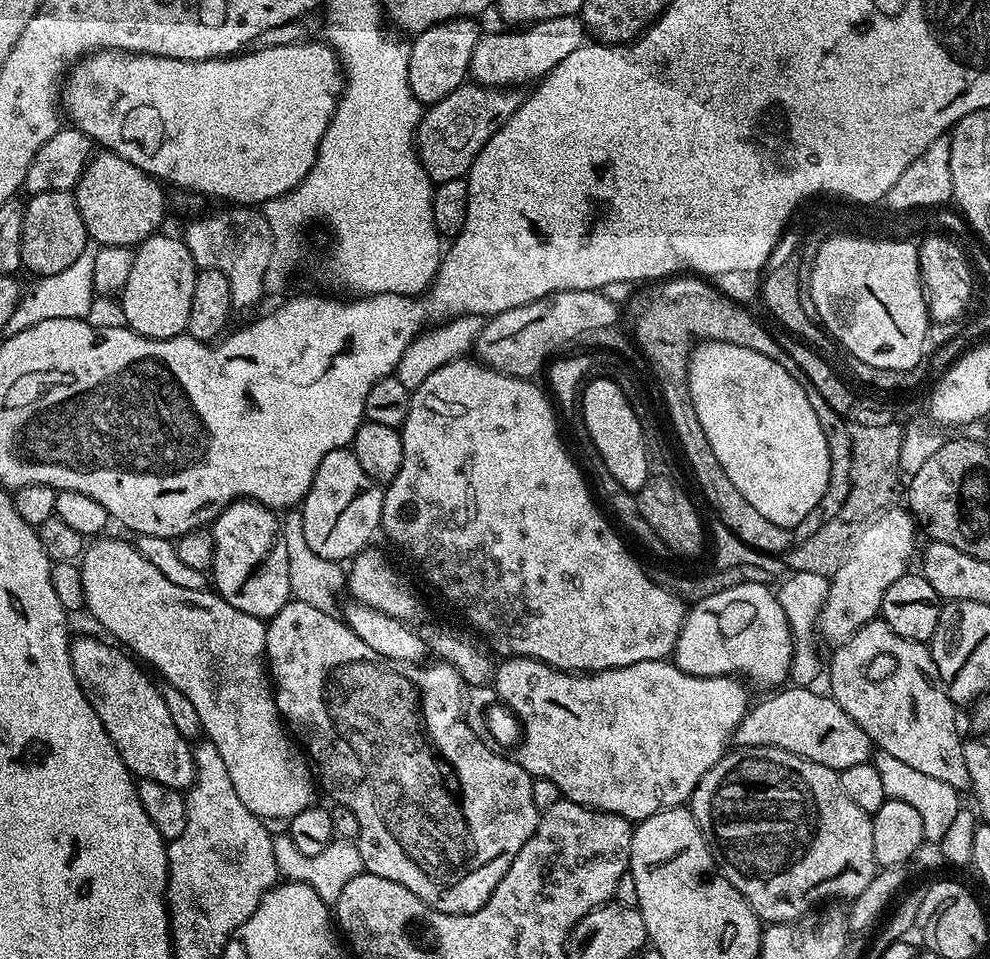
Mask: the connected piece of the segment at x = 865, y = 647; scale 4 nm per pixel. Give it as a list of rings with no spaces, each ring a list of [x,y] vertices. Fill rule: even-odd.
[[[877,618],[863,624],[833,652],[832,665],[826,668],[826,680],[828,676],[832,683],[830,695],[879,751],[894,754],[913,770],[950,782],[958,790],[971,789],[964,740],[956,733],[958,708],[944,687],[927,643],[902,638],[883,618]]]

